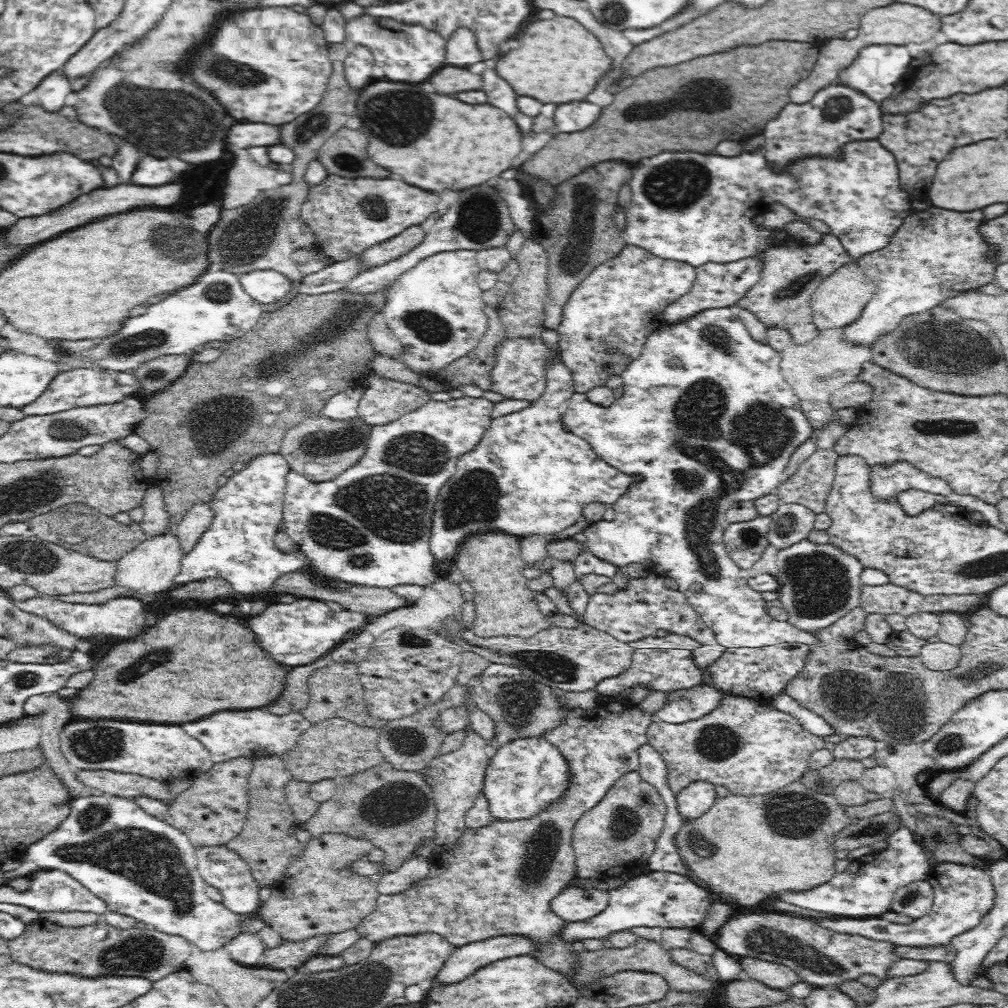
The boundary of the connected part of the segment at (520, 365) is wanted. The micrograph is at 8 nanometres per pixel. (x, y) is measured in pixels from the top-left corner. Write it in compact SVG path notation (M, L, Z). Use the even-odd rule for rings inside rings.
M505 337L496 345L492 371L492 392L514 400L538 400L547 384L547 371L560 360L559 346L547 345L539 337Z

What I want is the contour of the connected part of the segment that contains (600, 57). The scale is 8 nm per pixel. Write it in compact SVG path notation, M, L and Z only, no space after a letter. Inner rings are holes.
M556 16L550 20L528 22L520 34L522 36L518 38L530 40L518 40L518 48L510 50L504 58L496 62L496 72L514 88L516 94L532 96L542 104L562 104L572 102L576 98L580 100L582 96L594 90L596 80L612 64L612 60L604 54L598 38L592 38L594 34L590 34L574 18L568 20L564 16Z

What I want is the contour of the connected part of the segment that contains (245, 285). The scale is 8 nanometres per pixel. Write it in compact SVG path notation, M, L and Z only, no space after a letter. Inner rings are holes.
M258 270L239 278L242 288L260 304L274 304L283 300L292 288L288 277L272 270Z

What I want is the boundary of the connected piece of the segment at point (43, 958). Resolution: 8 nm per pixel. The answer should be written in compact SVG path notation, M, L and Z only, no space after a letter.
M41 919L27 924L24 934L8 941L10 958L17 964L33 968L34 971L49 974L84 976L88 979L106 978L107 976L141 976L154 983L167 974L180 971L187 958L195 952L194 946L185 938L169 935L152 929L119 929L107 923L86 925L83 927L63 927Z

